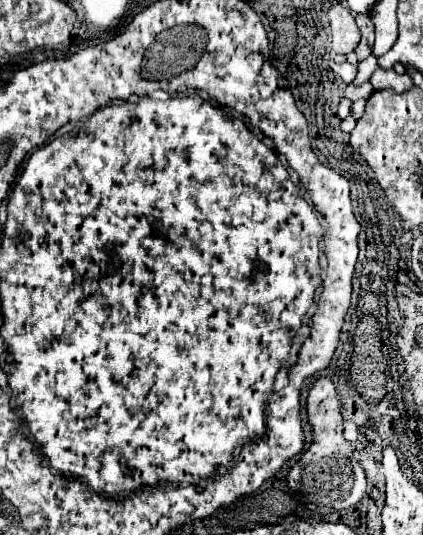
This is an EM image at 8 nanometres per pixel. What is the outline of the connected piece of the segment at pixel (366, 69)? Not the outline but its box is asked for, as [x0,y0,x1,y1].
[353,54,378,86]

